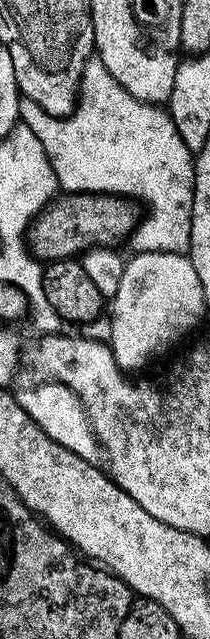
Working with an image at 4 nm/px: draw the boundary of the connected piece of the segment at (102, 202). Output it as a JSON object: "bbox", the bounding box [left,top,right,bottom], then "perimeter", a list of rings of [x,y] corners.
{"bbox":[28,192,140,260],"perimeter":[[[71,192],[47,204],[30,226],[28,247],[39,260],[68,260],[81,257],[90,248],[111,248],[129,241],[140,223],[140,208],[135,201],[105,192]]]}

